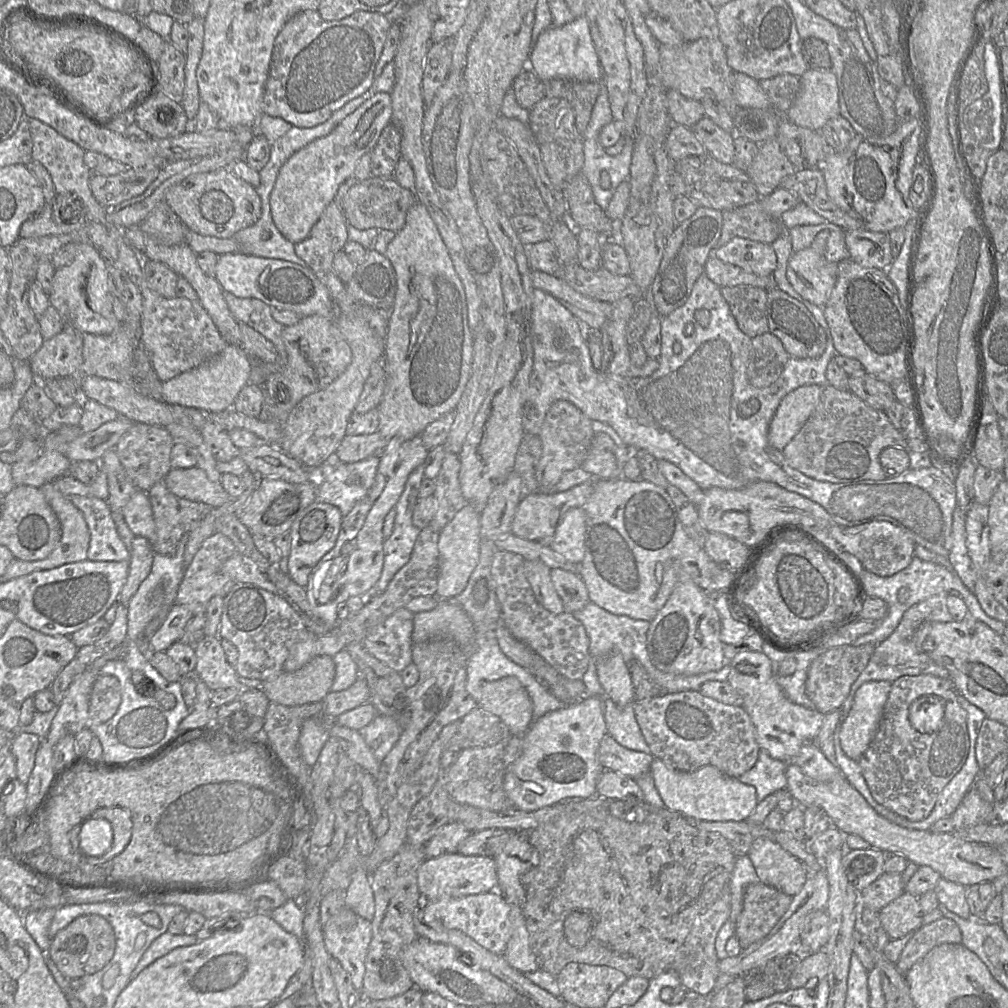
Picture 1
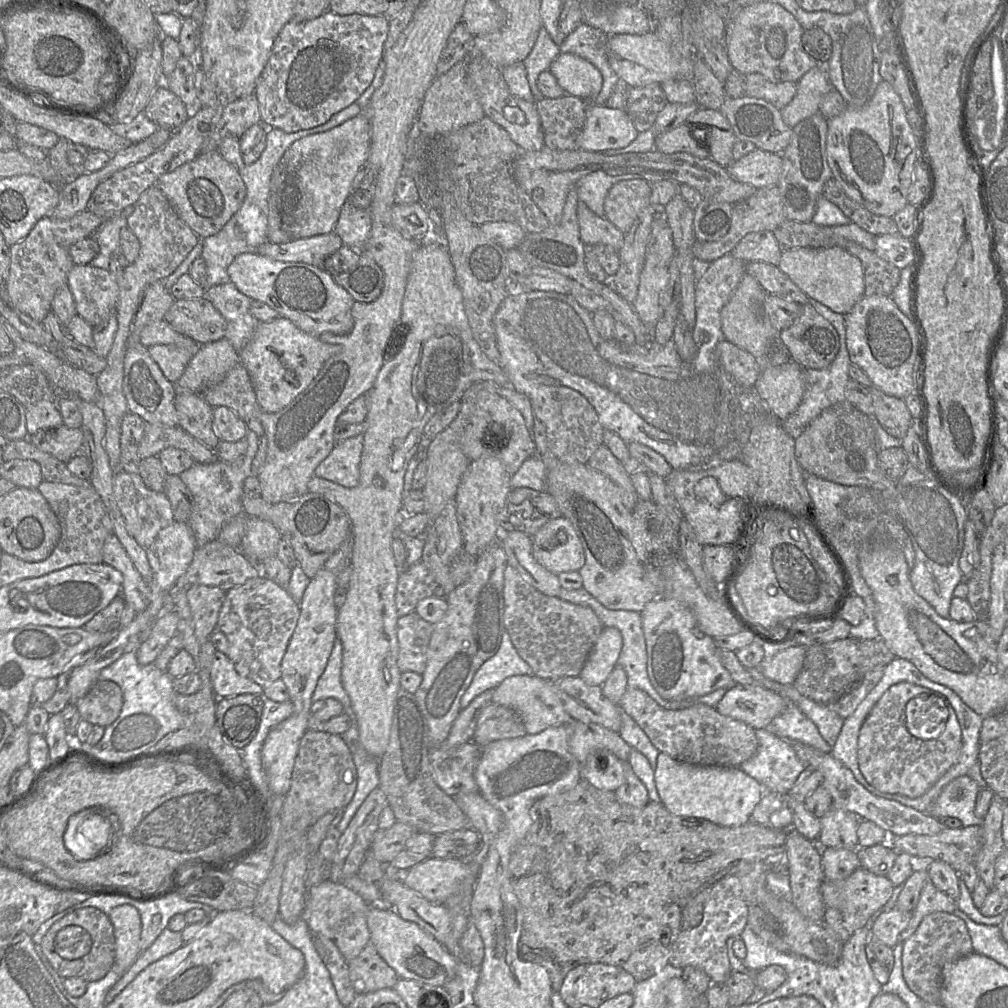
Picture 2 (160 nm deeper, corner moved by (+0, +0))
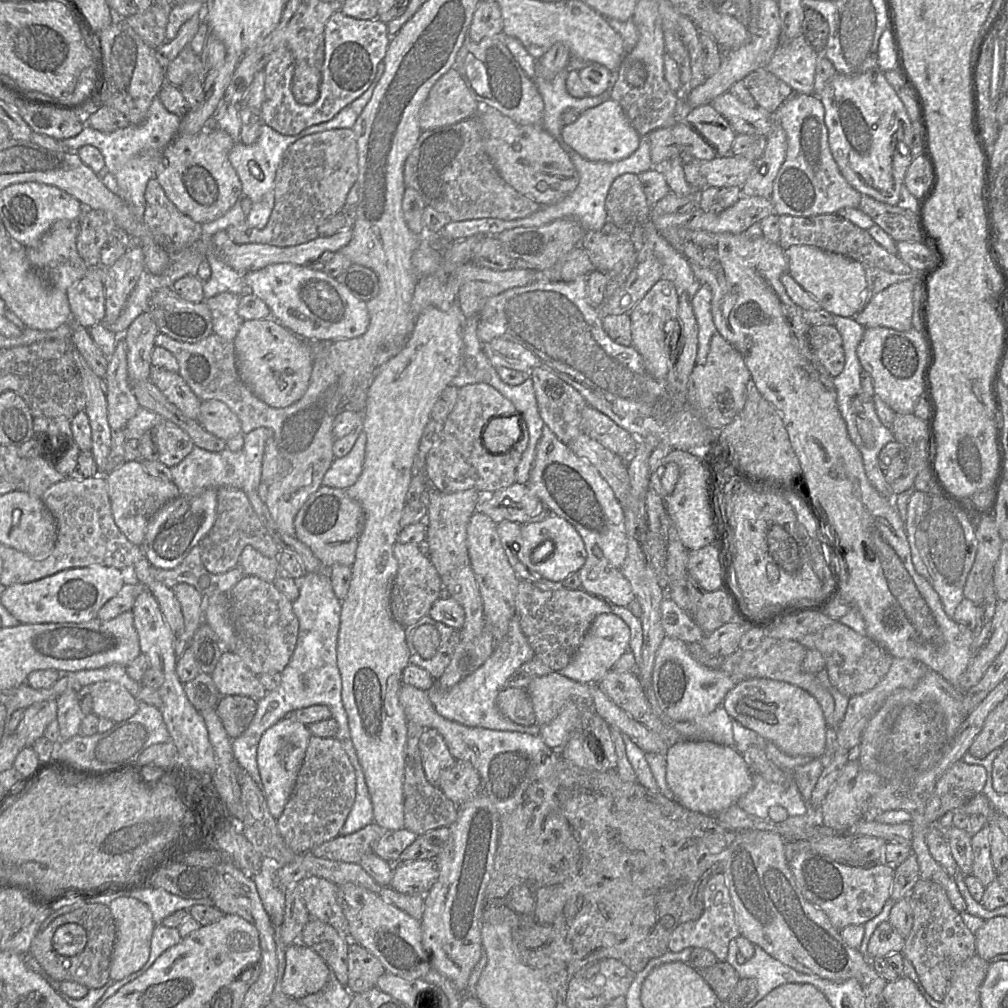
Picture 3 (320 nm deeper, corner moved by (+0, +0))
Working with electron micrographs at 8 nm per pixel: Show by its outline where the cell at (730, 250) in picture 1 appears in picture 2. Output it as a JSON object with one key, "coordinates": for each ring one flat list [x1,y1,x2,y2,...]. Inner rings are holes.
{"coordinates":[[773,231,751,232,730,252,735,258,748,262,764,262,778,266,781,250]]}

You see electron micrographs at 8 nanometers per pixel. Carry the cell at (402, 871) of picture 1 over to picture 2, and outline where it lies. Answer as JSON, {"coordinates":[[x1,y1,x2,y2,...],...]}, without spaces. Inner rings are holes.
{"coordinates":[[371,944,348,961,348,970,356,995,393,988,400,979]]}

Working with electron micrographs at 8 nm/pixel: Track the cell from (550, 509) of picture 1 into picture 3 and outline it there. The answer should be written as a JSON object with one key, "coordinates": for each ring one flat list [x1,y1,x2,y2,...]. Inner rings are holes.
{"coordinates":[[514,483,498,492,483,495,477,511,487,515,496,524,504,521,520,525,539,522,550,515,548,508,528,489,526,484]]}

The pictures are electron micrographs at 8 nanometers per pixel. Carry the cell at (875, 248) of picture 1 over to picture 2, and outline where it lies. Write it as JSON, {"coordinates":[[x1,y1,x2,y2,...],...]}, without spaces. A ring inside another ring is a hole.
{"coordinates":[[900,234,876,236,874,252,899,269,907,266,912,269,918,261,918,253,910,237,904,238]]}

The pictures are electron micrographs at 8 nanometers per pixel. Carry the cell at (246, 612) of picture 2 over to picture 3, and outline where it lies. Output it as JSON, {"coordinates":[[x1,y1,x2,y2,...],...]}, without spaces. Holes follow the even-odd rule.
{"coordinates":[[244,576,228,593,231,621,236,635,233,653,237,654,256,676,281,671,288,664,298,637,299,622,292,608,292,602,273,583,256,576]]}

